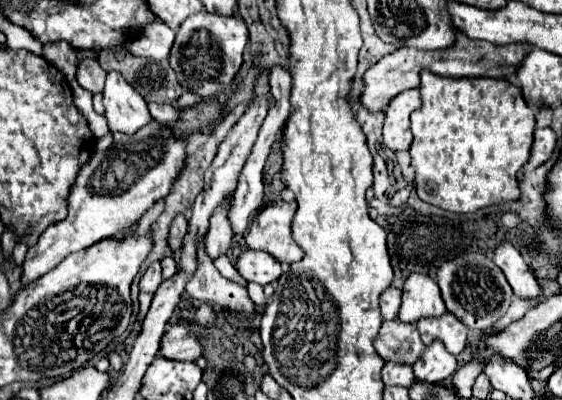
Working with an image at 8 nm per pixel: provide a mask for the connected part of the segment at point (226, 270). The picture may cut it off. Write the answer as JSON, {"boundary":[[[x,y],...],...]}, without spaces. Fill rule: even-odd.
{"boundary":[[[219,257],[219,259],[215,259],[213,265],[219,269],[219,273],[221,273],[225,279],[229,279],[229,281],[233,281],[233,283],[239,283],[239,285],[247,287],[247,281],[237,273],[237,269],[231,265],[231,261],[229,261],[227,257]]]}

